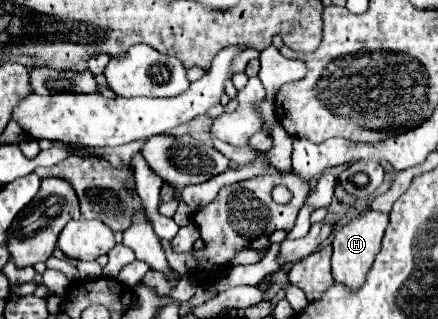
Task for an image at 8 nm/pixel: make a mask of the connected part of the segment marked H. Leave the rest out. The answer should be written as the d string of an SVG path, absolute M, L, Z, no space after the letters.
M369 208L365 212L355 214L345 226L341 226L335 232L333 258L331 258L335 282L347 284L351 290L357 290L365 282L365 274L369 272L369 268L371 268L371 264L381 248L381 240L383 240L387 224L389 224L389 214L383 214L383 212Z

